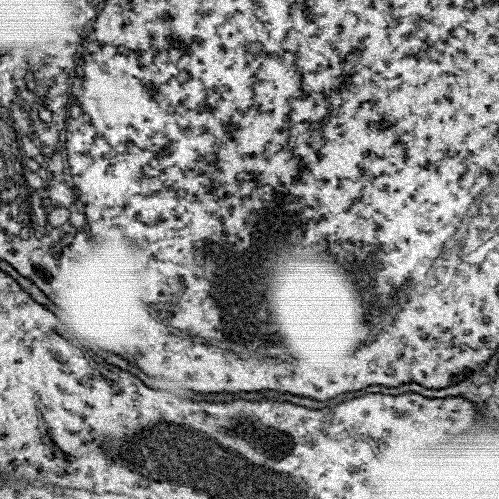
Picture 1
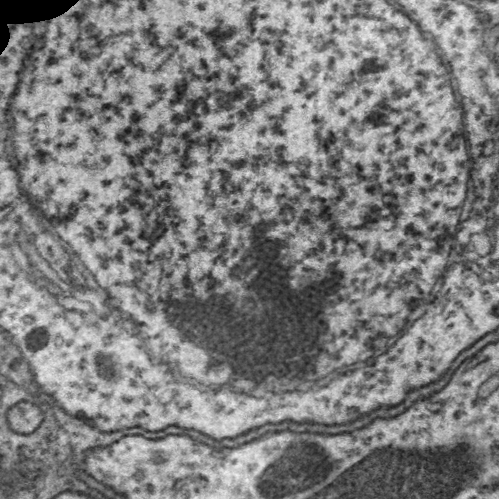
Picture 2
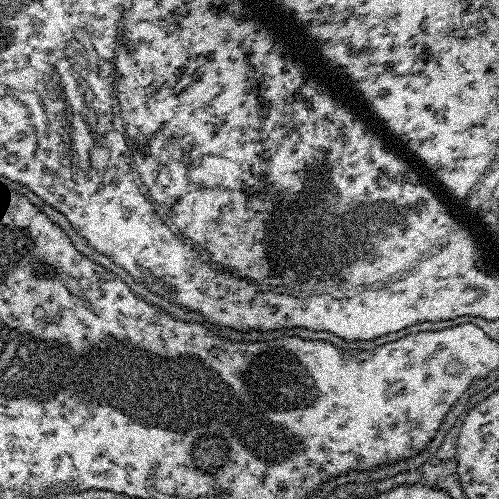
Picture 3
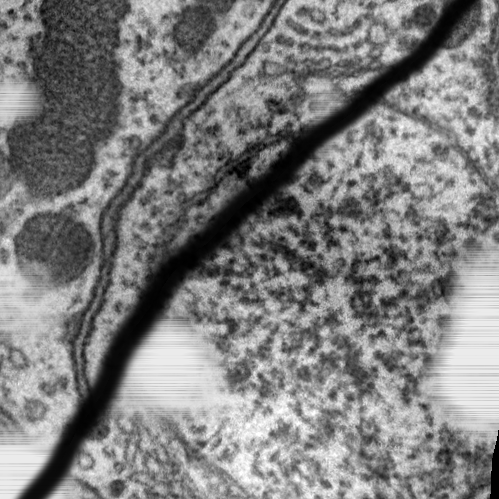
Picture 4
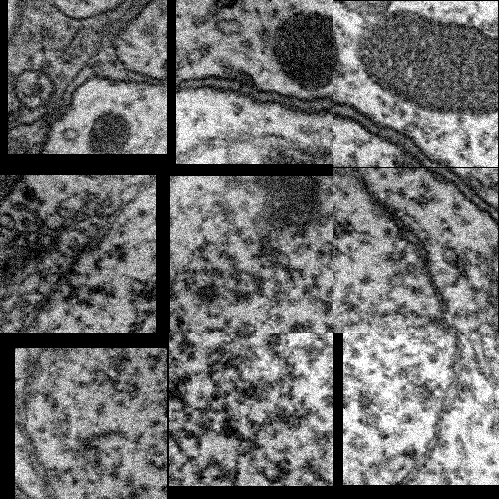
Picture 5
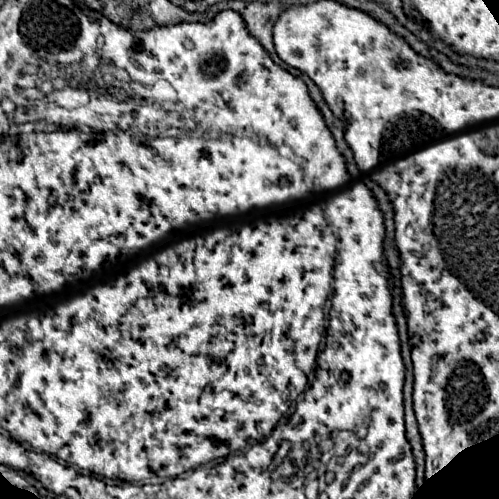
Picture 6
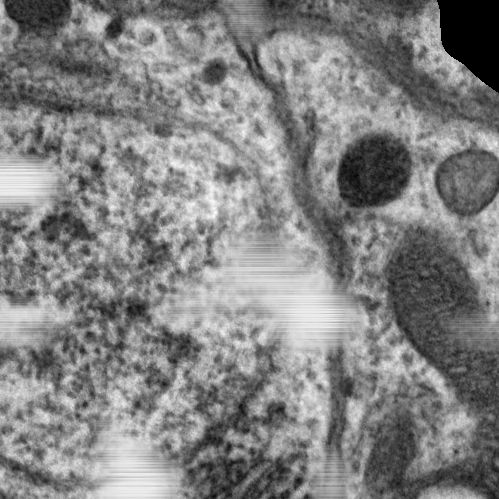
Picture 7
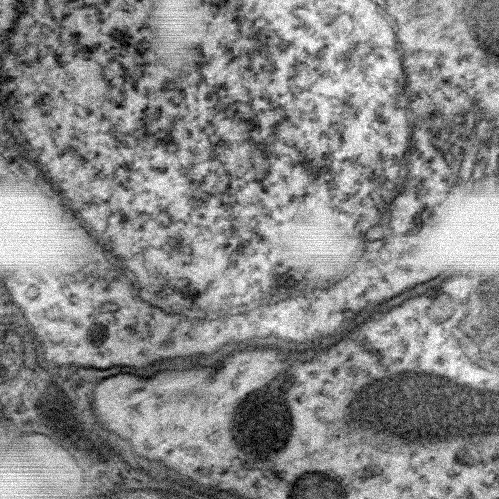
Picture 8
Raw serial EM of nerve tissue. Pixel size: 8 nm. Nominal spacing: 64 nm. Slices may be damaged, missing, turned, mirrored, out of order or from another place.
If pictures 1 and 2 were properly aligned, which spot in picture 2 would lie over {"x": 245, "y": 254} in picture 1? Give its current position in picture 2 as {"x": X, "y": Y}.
{"x": 296, "y": 292}

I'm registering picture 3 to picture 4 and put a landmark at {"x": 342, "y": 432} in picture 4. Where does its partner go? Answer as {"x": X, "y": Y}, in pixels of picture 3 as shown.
{"x": 432, "y": 48}

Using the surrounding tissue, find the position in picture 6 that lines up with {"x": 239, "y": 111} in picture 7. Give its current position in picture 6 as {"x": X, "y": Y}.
{"x": 271, "y": 112}

